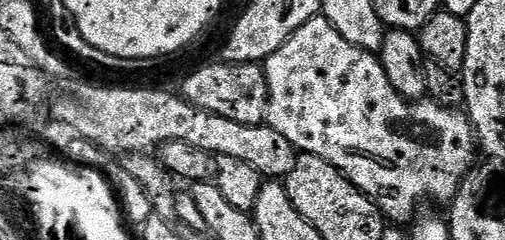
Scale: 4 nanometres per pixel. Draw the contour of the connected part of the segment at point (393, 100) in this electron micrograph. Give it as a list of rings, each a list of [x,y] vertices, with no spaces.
[[[322,16],[311,18],[309,22],[302,24],[302,28],[298,28],[298,32],[294,32],[294,36],[290,36],[290,40],[286,40],[286,44],[282,44],[282,48],[278,48],[278,52],[274,52],[269,58],[265,58],[262,65],[270,88],[266,125],[274,128],[274,132],[282,132],[282,136],[286,136],[286,140],[290,140],[290,144],[300,154],[313,154],[322,160],[326,160],[334,168],[341,170],[367,198],[375,202],[385,219],[392,221],[393,218],[396,221],[393,223],[404,224],[400,222],[406,221],[407,218],[409,220],[415,219],[418,214],[416,209],[419,208],[420,202],[451,203],[452,199],[456,197],[462,180],[467,178],[469,170],[473,169],[474,163],[477,161],[476,132],[472,129],[472,121],[468,118],[467,113],[451,106],[440,106],[431,100],[409,100],[402,97],[398,92],[394,92],[394,84],[390,84],[379,57],[373,51],[358,48],[354,44],[350,44],[350,40],[338,36],[336,29]]]

